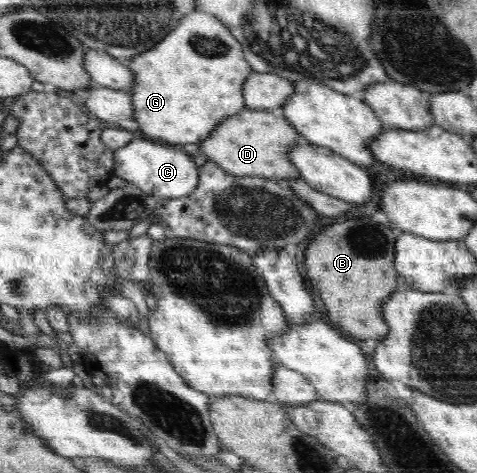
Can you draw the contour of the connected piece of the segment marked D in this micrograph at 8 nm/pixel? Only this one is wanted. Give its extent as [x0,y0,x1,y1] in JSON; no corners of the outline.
[200,107,306,181]

